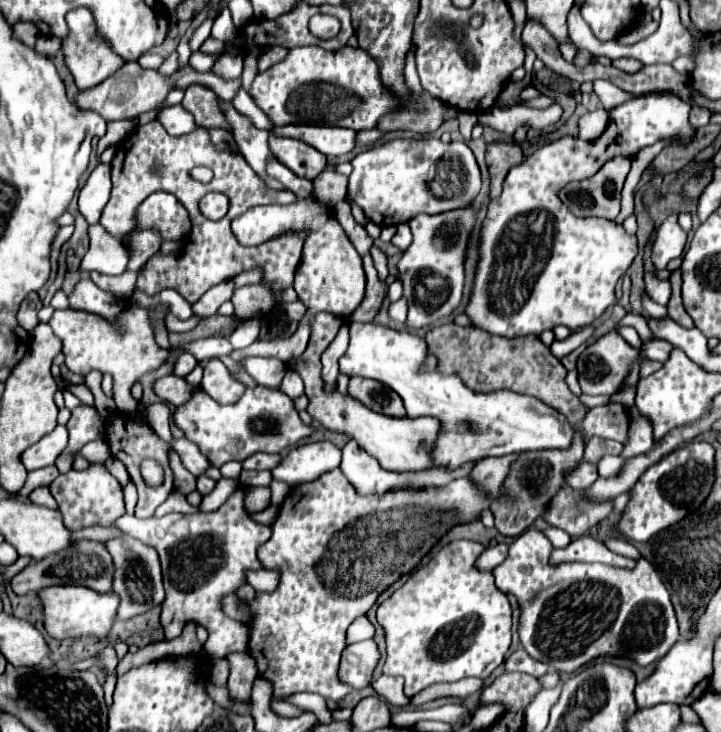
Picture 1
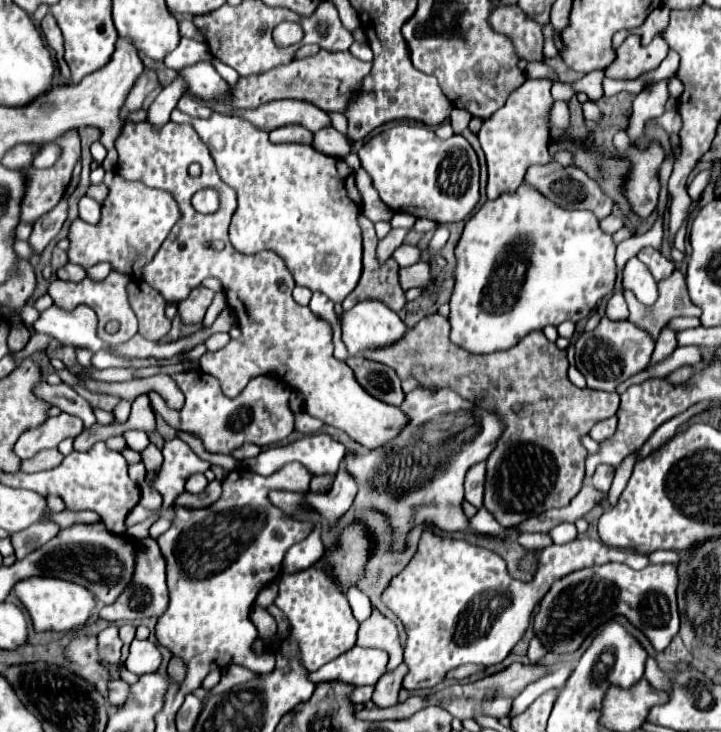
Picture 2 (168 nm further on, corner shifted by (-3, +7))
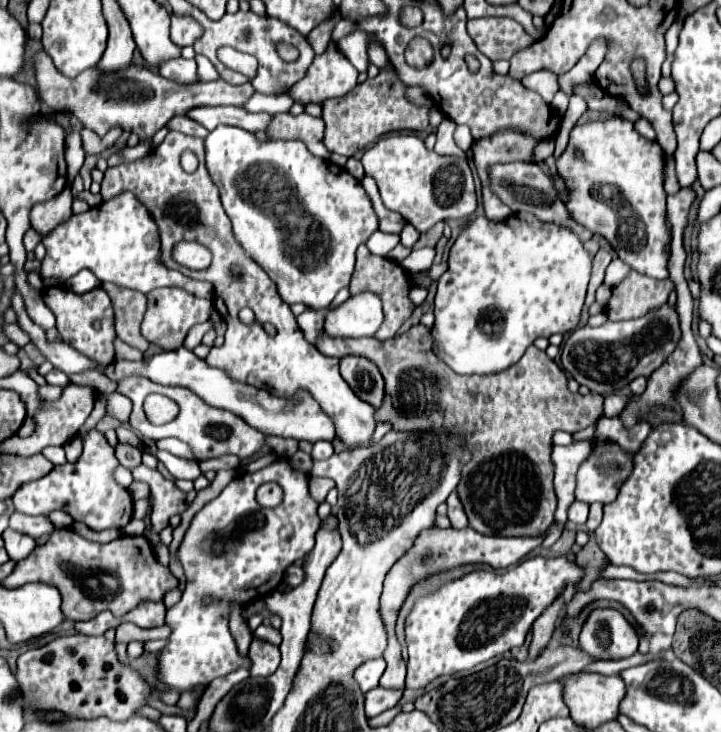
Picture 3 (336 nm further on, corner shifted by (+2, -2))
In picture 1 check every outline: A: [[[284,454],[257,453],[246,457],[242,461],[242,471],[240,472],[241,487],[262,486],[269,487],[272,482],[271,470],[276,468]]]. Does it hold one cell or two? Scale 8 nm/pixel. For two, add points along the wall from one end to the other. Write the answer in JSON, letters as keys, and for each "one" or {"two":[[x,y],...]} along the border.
{"A":{"two":[[242,469],[268,469],[270,471]]}}

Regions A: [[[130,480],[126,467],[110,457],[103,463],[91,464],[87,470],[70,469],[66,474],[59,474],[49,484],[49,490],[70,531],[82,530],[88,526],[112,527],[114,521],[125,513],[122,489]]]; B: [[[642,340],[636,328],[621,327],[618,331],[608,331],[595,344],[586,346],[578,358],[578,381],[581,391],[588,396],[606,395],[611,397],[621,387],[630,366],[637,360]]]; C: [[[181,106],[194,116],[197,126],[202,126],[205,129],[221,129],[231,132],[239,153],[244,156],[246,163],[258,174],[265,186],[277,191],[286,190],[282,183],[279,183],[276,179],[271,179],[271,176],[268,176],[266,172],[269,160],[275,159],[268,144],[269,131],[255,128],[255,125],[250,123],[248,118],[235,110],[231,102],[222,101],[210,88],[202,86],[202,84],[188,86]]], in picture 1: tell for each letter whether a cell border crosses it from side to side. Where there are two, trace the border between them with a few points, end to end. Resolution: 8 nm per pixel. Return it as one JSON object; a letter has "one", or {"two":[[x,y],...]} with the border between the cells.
{"A":{"two":[[103,463],[103,467],[123,486]]},"B":{"two":[[618,330],[632,346],[638,349]]},"C":{"two":[[222,101],[220,106],[229,121],[231,132]]}}

